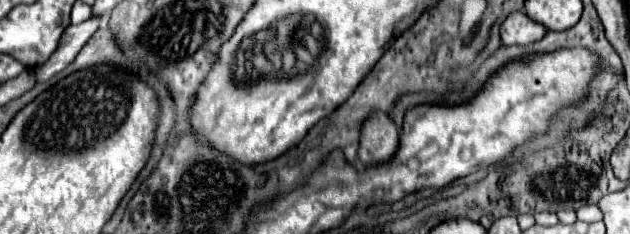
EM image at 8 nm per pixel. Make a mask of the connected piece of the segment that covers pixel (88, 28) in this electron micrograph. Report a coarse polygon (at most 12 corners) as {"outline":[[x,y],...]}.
{"outline":[[100,18],[68,26],[56,52],[38,68],[38,84],[62,72],[98,30]]}

